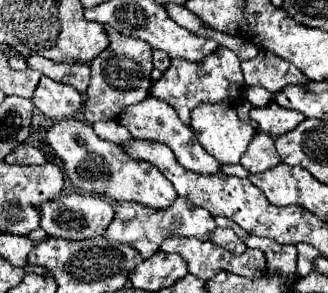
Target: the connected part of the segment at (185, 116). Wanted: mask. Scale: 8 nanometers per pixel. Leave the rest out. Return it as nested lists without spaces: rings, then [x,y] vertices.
[[[218,48],[214,54],[206,56],[202,62],[188,62],[188,60],[172,60],[170,68],[162,74],[158,82],[152,86],[152,96],[166,100],[180,116],[180,120],[190,126],[190,112],[200,102],[222,102],[222,100],[240,100],[244,98],[246,84],[242,80],[240,60],[228,48]]]

